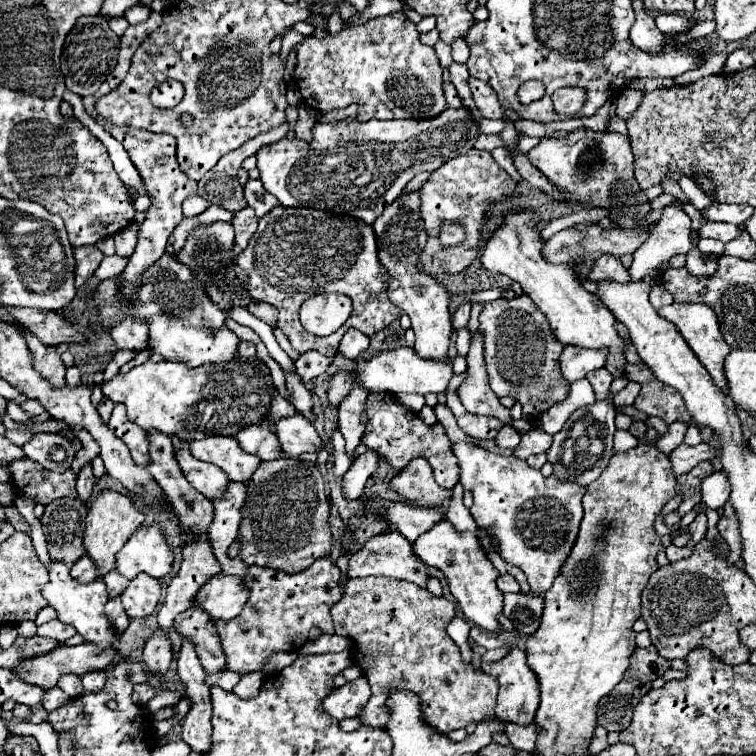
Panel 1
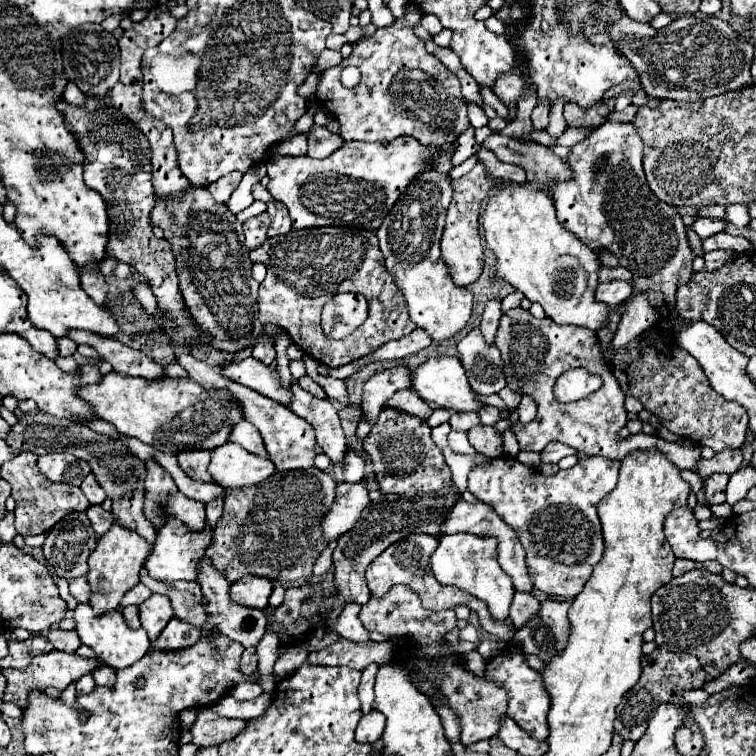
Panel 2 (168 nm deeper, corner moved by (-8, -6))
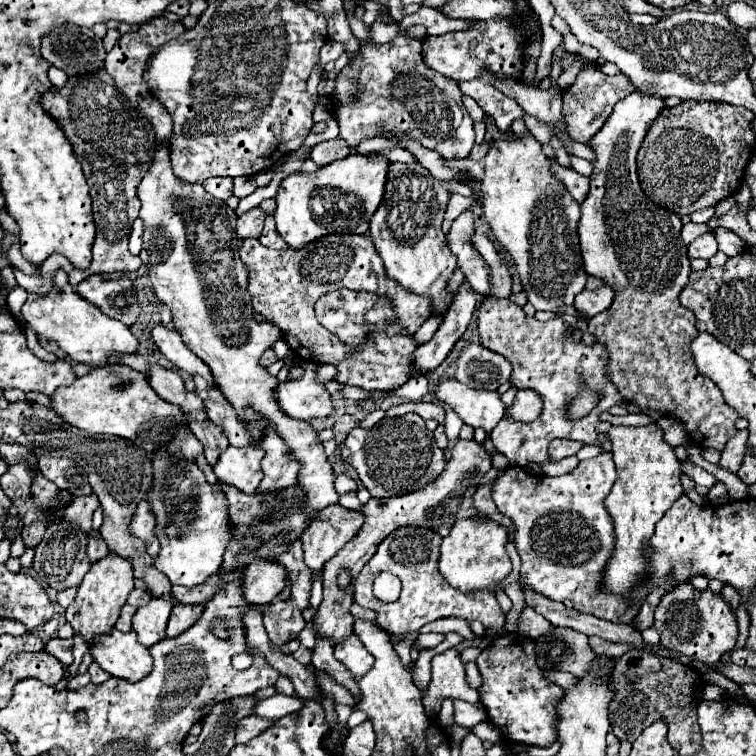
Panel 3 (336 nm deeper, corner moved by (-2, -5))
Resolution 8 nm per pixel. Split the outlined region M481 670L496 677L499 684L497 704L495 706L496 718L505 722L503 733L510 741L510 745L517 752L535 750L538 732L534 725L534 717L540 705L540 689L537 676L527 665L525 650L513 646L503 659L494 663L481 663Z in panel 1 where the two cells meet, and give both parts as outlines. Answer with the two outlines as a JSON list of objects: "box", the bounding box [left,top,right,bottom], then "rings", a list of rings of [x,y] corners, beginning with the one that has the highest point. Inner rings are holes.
[{"box":[481,646,540,725],"rings":[[[513,646],[503,659],[494,663],[481,663],[481,670],[496,677],[499,684],[497,704],[495,706],[496,718],[506,723],[517,725],[532,725],[540,705],[540,689],[537,676],[527,665],[525,650]]]},{"box":[503,722,538,753],"rings":[[[505,722],[503,733],[505,733],[505,736],[510,741],[510,745],[517,752],[527,751],[527,753],[532,753],[535,750],[538,732],[534,724],[524,726]]]}]

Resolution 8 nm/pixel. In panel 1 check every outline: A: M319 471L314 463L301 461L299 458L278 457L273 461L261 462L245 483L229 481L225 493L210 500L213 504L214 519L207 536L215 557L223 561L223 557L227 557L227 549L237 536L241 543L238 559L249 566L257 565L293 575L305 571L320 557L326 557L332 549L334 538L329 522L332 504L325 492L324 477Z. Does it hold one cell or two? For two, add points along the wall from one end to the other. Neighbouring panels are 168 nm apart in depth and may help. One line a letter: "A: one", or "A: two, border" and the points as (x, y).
A: two, border (244, 483), (245, 495), (240, 508), (241, 517), (237, 529), (238, 535)

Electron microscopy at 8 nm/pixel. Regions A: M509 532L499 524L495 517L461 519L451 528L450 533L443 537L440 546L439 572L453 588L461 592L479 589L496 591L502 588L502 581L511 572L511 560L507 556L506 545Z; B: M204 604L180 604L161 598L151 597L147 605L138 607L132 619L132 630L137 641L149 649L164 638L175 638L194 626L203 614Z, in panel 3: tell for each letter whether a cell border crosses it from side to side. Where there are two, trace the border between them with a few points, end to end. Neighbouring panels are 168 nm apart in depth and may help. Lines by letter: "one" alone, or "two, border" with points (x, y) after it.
A: one
B: two, border (174, 605), (167, 620), (166, 636)

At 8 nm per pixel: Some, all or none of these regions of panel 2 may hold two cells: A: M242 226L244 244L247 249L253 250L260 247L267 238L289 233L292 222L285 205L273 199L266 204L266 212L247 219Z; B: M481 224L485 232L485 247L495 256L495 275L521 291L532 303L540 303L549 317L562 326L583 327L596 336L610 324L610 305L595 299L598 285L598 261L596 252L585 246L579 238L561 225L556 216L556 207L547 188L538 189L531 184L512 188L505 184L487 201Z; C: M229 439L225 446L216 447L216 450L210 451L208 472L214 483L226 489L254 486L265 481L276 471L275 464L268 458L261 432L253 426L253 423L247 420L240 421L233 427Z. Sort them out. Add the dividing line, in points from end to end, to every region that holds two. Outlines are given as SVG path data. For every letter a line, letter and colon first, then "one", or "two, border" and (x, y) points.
A: two, border (266, 211), (269, 218), (269, 225), (266, 231), (268, 237)
B: one
C: two, border (230, 440), (240, 444), (253, 454), (267, 458)

